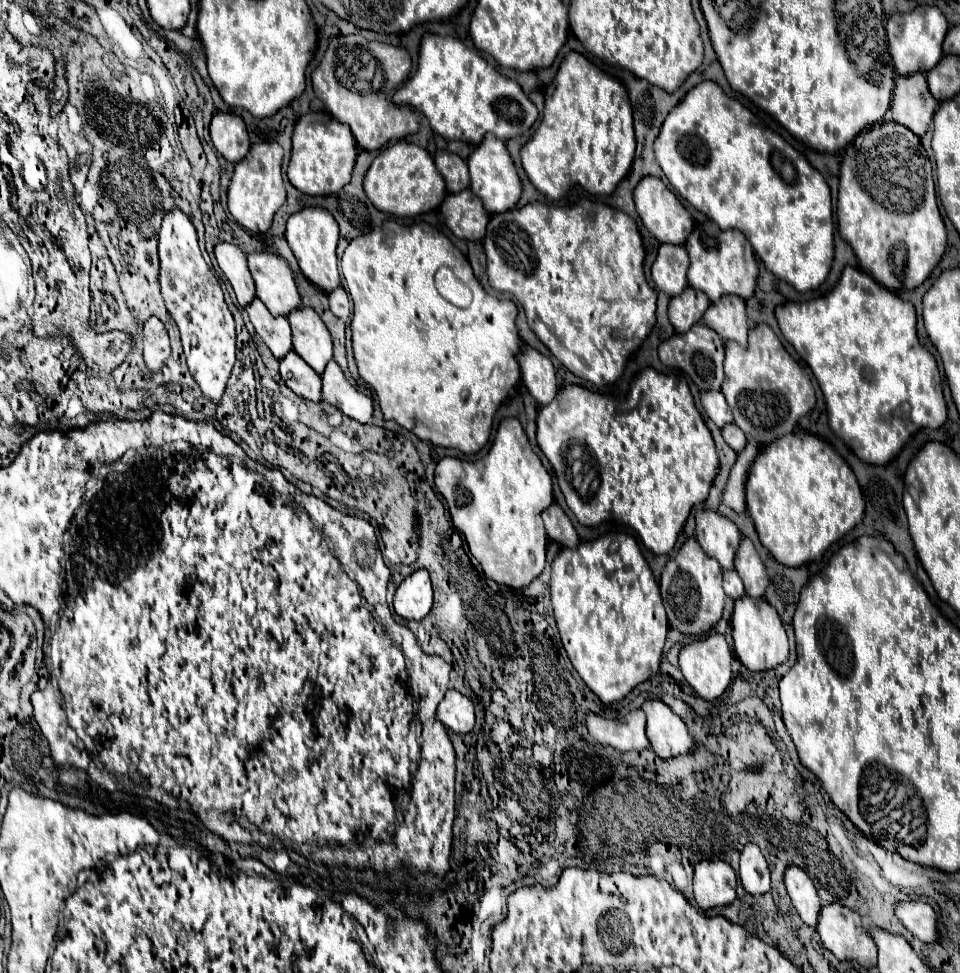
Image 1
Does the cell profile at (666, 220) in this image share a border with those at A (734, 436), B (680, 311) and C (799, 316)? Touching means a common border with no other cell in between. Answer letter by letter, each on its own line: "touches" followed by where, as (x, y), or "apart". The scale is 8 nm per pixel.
A: apart
B: apart
C: apart

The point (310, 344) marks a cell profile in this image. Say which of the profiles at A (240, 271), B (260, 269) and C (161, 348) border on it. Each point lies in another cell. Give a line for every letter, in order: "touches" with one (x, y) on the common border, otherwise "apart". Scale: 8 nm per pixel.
A: apart
B: touches (294, 310)
C: apart

